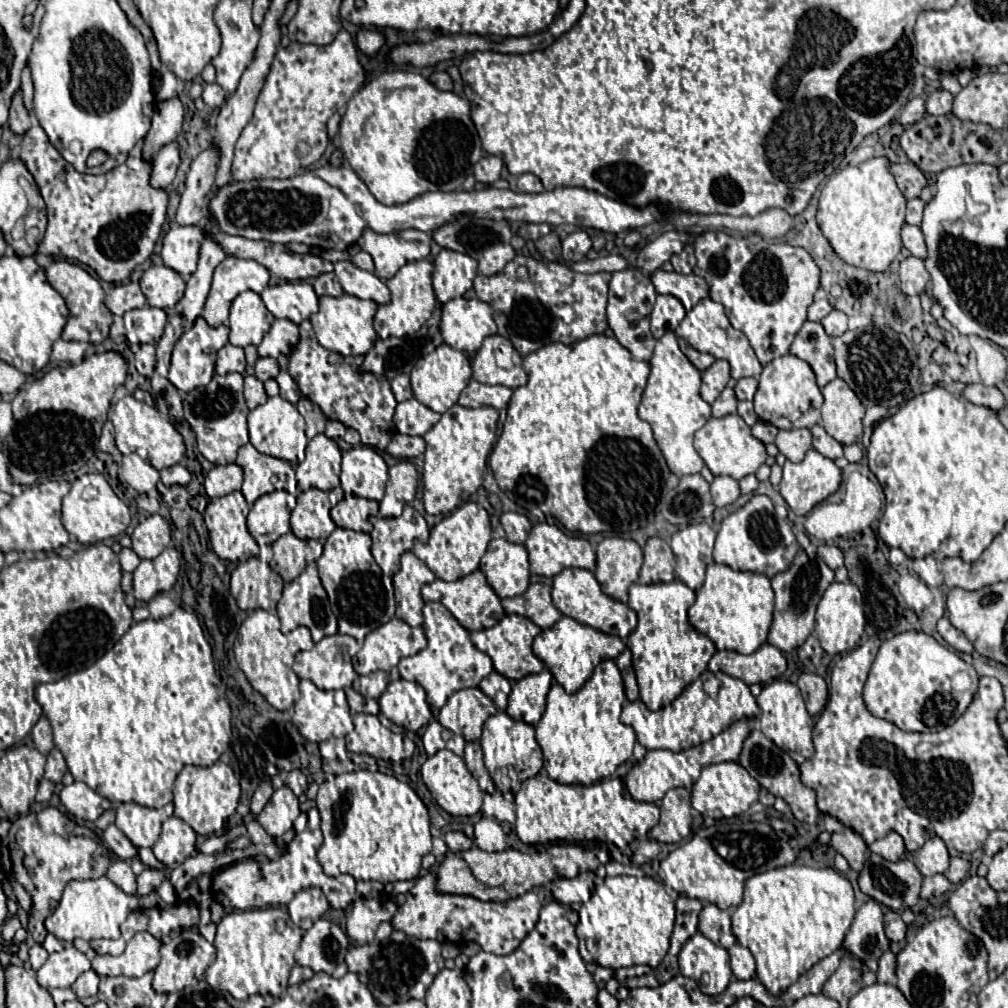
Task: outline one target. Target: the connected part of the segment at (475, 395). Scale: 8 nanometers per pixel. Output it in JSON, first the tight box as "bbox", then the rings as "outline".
{"bbox":[458,380,512,410],"outline":[[[470,380],[466,388],[462,390],[458,404],[466,408],[480,408],[480,406],[492,406],[496,410],[502,410],[508,406],[508,400],[512,396],[512,390],[506,386],[488,386],[476,380]]]}

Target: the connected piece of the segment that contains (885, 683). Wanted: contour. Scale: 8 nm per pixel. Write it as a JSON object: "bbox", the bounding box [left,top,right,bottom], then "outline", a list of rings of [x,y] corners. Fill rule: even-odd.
{"bbox":[862,630,978,732],"outline":[[[916,630],[896,634],[882,642],[872,662],[862,694],[864,704],[874,716],[894,722],[900,730],[926,732],[926,726],[928,730],[938,730],[938,726],[954,724],[954,712],[964,712],[968,696],[972,696],[972,688],[962,692],[950,688],[950,680],[956,672],[968,672],[970,682],[978,684],[976,670],[966,664],[957,652],[940,646],[932,636]],[[956,698],[960,710],[956,710]]]}

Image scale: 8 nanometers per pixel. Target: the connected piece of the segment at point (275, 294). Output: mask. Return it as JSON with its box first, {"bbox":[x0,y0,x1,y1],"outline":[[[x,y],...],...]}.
{"bbox":[260,282,318,324],"outline":[[[284,282],[278,286],[268,286],[260,298],[274,318],[286,318],[294,324],[300,324],[318,310],[318,296],[308,282]]]}

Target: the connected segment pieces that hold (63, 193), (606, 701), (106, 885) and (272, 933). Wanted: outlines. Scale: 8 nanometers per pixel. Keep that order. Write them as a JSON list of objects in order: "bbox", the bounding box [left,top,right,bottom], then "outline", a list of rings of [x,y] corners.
[{"bbox":[20,126,168,282],"outline":[[[32,126],[22,140],[20,158],[24,160],[26,168],[34,176],[40,194],[46,202],[48,210],[48,228],[44,232],[42,242],[38,244],[40,254],[56,256],[56,258],[70,258],[76,262],[82,262],[90,266],[102,280],[106,282],[124,282],[132,270],[150,258],[154,244],[160,236],[160,228],[166,220],[166,206],[168,206],[168,192],[164,188],[152,188],[150,184],[150,172],[152,166],[142,158],[142,140],[132,148],[128,154],[128,160],[114,170],[102,174],[102,176],[90,176],[80,174],[74,170],[72,164],[68,164],[58,150],[50,144],[46,132],[40,126]]]},{"bbox":[536,660,636,786],"outline":[[[602,660],[586,684],[574,694],[566,694],[560,684],[552,684],[544,716],[536,724],[536,740],[544,754],[544,768],[552,780],[588,786],[612,776],[622,762],[632,758],[636,734],[620,722],[624,700],[622,676],[614,660]]]},{"bbox":[44,876,140,942],"outline":[[[106,876],[96,880],[70,880],[64,888],[64,894],[56,912],[44,920],[44,926],[50,934],[66,942],[72,942],[74,938],[84,938],[84,940],[120,938],[120,924],[138,906],[140,904],[136,896],[128,896],[124,890],[112,884]]]},{"bbox":[206,908,302,1000],"outline":[[[282,908],[234,910],[218,924],[214,940],[218,956],[206,970],[206,980],[212,988],[226,990],[236,1000],[246,1000],[250,994],[280,996],[280,992],[288,986],[290,968],[294,966],[294,952],[298,950],[300,940],[302,930],[292,924],[288,912]]]}]

